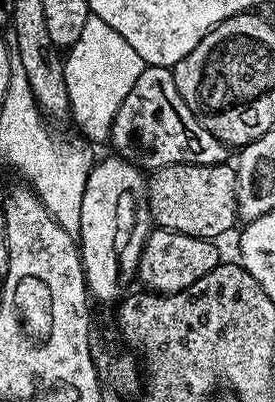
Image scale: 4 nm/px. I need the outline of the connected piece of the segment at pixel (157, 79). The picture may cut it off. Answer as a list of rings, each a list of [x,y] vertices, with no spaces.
[[[146,66],[143,69],[140,80],[136,80],[132,92],[124,96],[124,104],[120,104],[116,112],[109,141],[115,142],[122,149],[119,151],[133,156],[143,167],[157,168],[172,164],[221,166],[227,161],[226,143],[212,136],[212,132],[200,124],[192,108],[184,104],[184,96],[180,96],[180,88],[176,88],[173,69],[168,66]]]

